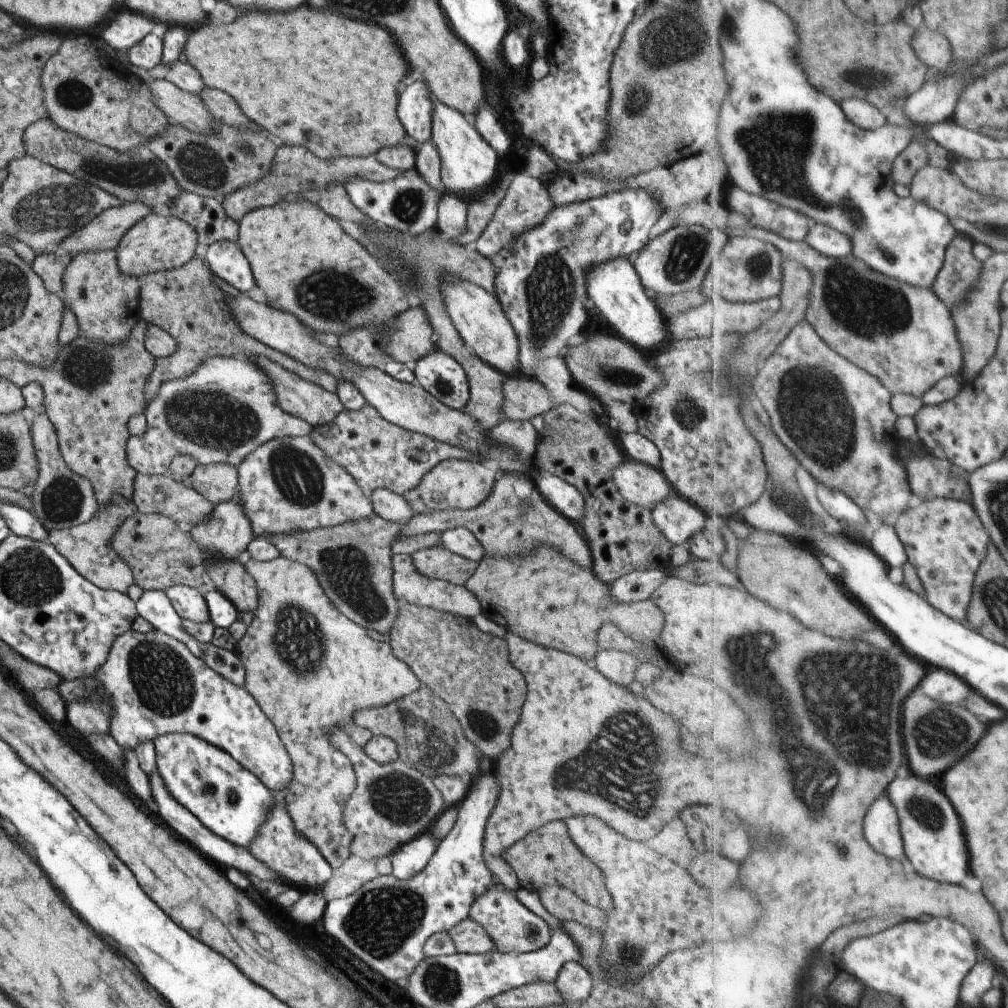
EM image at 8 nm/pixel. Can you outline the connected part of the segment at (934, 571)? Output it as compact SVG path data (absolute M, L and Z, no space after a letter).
M957 498L918 500L895 521L899 540L926 590L926 598L949 618L971 628L969 604L976 576L989 554L989 532L972 503Z

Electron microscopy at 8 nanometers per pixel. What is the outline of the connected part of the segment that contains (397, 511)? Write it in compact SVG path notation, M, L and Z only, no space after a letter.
M377 488L367 496L373 507L373 513L387 522L406 523L414 514L411 504L407 504L401 495L390 490Z

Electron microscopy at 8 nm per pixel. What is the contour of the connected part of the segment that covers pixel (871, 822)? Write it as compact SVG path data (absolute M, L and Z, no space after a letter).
M887 793L877 798L873 802L873 808L869 808L869 820L865 820L865 834L869 844L883 856L897 860L899 864L908 862L899 828L899 814Z

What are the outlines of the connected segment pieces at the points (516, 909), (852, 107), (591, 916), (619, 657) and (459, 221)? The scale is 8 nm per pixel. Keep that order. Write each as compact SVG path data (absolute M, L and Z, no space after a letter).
M499 883L499 886L493 886L493 888L485 890L469 906L469 918L487 931L487 936L493 942L495 951L501 954L525 954L535 952L539 948L545 948L549 944L552 935L548 924L521 904L515 897L514 891L515 889L501 883Z
M850 97L849 100L842 101L841 105L849 120L855 122L859 128L877 130L889 123L887 112L864 97Z
M557 884L541 886L538 897L543 908L559 921L579 923L589 930L598 930L605 922L603 911L583 902L572 891Z
M598 650L593 654L595 659L595 669L601 673L609 682L627 687L634 680L633 672L638 666L638 662L633 657L629 657L627 652L617 652L617 650Z
M449 192L439 193L437 202L436 229L445 239L453 241L465 230L465 200Z

